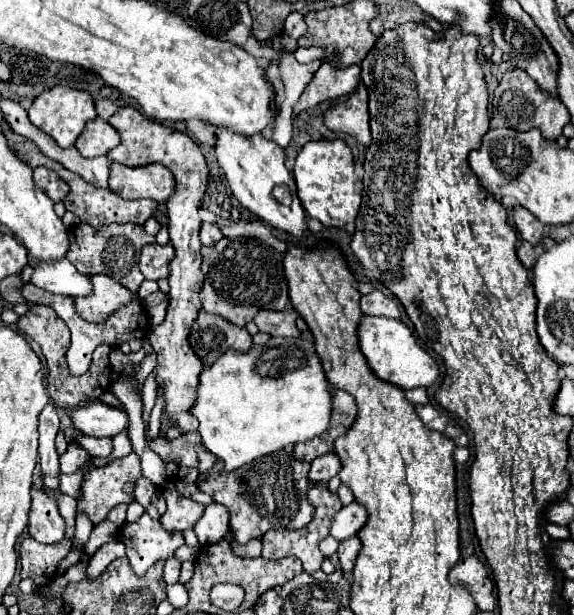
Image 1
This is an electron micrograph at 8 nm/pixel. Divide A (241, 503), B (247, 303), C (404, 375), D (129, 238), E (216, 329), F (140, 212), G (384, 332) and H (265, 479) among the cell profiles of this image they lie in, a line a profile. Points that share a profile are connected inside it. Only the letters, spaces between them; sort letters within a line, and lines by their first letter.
A H
B
C G
D
E
F

